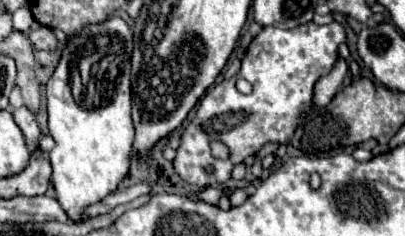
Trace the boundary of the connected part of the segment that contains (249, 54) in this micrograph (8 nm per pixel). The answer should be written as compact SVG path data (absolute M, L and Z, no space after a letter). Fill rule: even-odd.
M310 21L294 29L264 27L246 49L240 75L220 81L202 97L196 117L190 127L186 127L182 145L176 151L176 173L186 183L198 187L226 183L232 167L242 163L248 155L258 153L266 143L286 145L294 135L300 117L314 107L314 85L332 71L338 61L338 45L342 43L346 43L346 33L336 21L330 25L316 25ZM238 79L252 83L250 95L242 95L236 89ZM212 139L220 139L230 147L230 157L226 161L212 157L208 145ZM210 165L214 169L212 175L206 173L206 167Z

